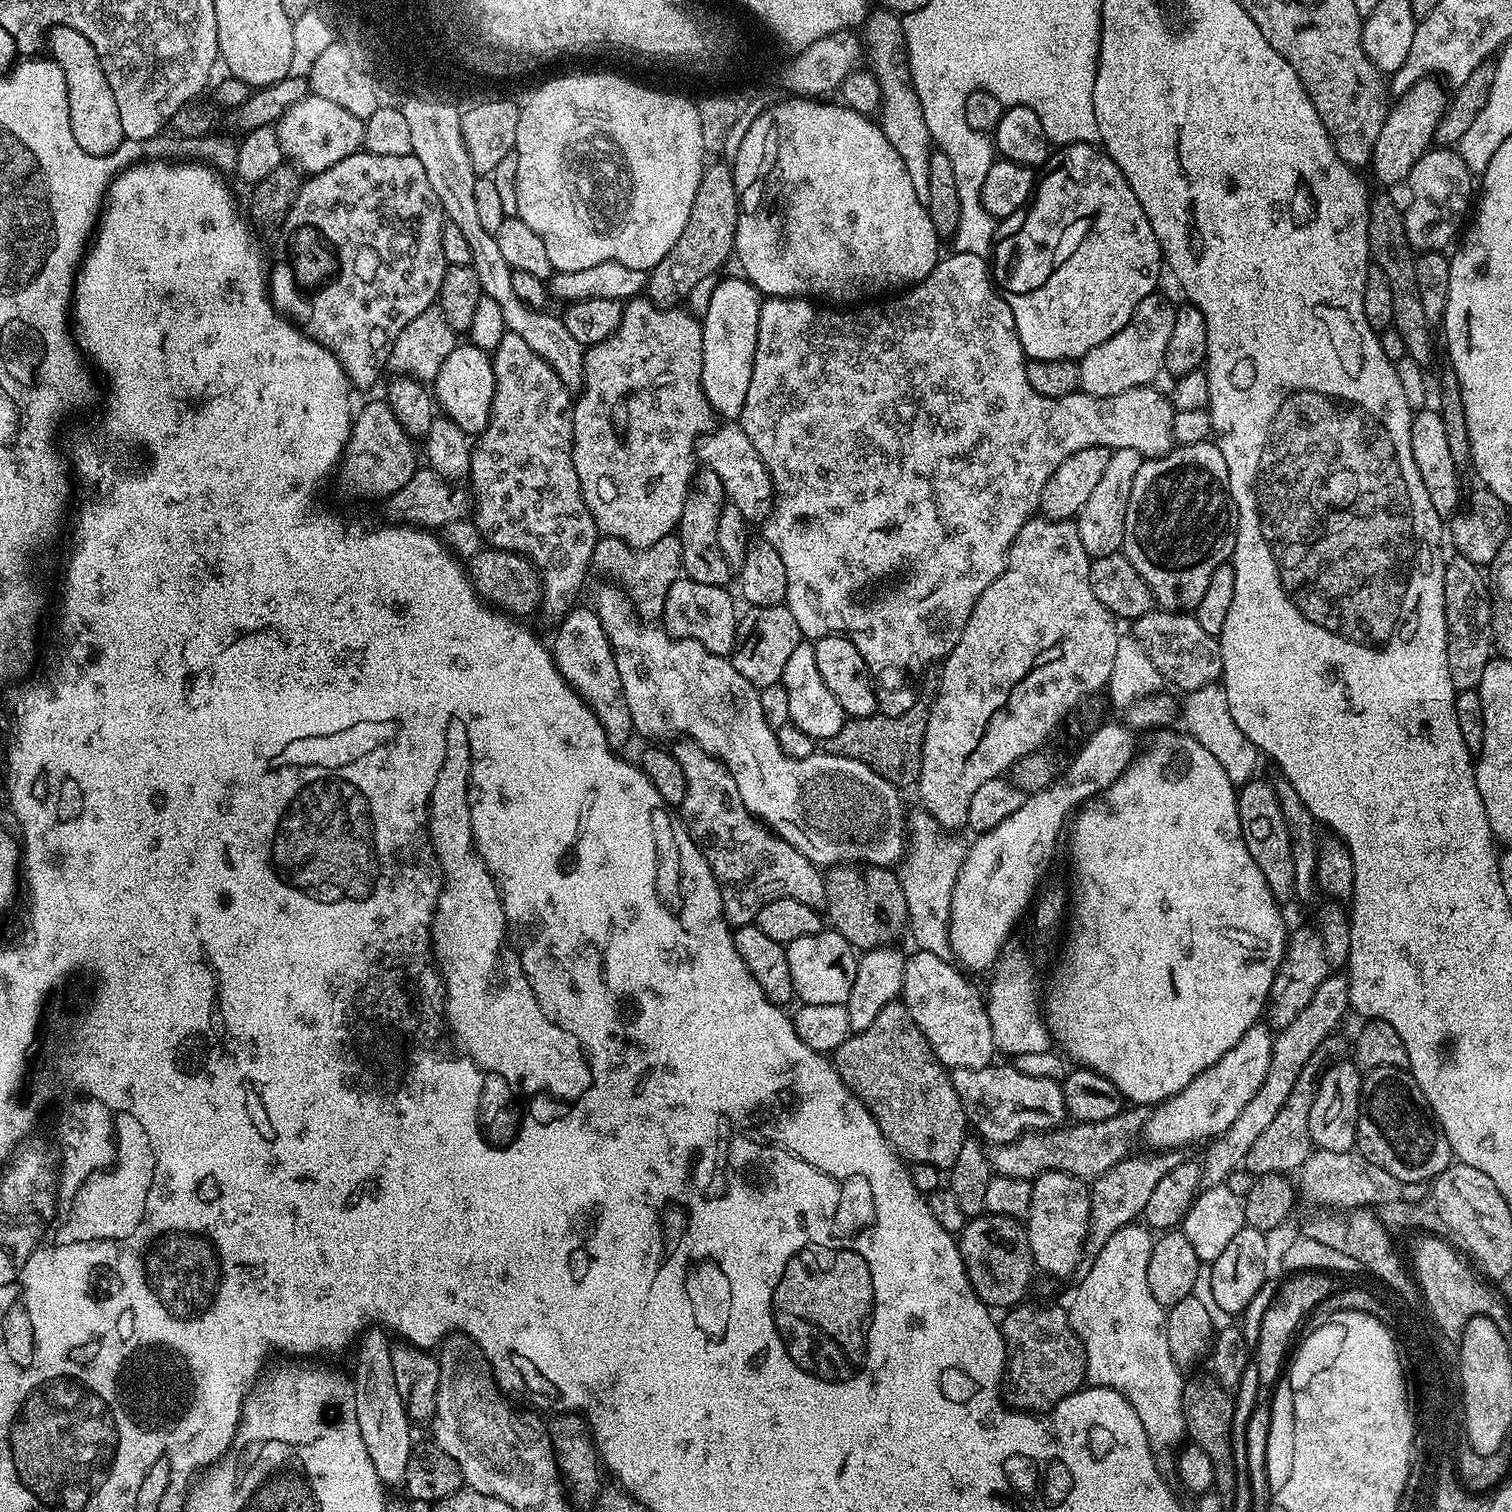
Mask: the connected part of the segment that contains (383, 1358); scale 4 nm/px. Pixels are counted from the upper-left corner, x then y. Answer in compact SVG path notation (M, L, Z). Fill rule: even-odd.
M372 1326L359 1337L355 1345L356 1352L356 1388L354 1384L354 1407L358 1418L358 1430L362 1430L362 1443L366 1445L366 1454L370 1454L370 1462L374 1462L374 1470L378 1470L380 1483L385 1486L403 1485L406 1478L406 1462L410 1462L410 1454L414 1447L412 1440L413 1421L408 1418L404 1409L402 1394L398 1394L397 1383L394 1382L391 1350L393 1345L387 1331Z

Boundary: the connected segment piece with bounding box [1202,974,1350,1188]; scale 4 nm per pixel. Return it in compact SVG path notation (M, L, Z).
M1337 974L1326 978L1318 990L1314 990L1314 998L1306 1002L1306 1010L1294 1018L1285 1028L1275 1033L1272 1042L1272 1057L1270 1058L1270 1070L1266 1074L1266 1080L1262 1086L1258 1086L1258 1094L1246 1102L1242 1114L1230 1122L1230 1126L1221 1136L1215 1137L1212 1144L1204 1152L1202 1159L1202 1184L1204 1188L1212 1188L1215 1184L1223 1184L1232 1172L1237 1171L1243 1165L1246 1154L1250 1154L1250 1146L1254 1146L1258 1134L1278 1118L1278 1110L1286 1106L1286 1098L1290 1098L1290 1090L1294 1090L1294 1082L1298 1082L1298 1074L1302 1074L1302 1066L1310 1062L1310 1054L1318 1050L1318 1046L1324 1039L1333 1035L1344 1015L1349 1015L1348 1007L1348 978L1347 975Z

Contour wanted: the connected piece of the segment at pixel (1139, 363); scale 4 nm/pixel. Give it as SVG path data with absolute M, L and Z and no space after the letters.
M1161 294L1142 298L1132 315L1132 321L1118 334L1106 338L1094 350L1080 357L1079 391L1091 396L1113 396L1122 394L1131 388L1143 388L1151 385L1156 375L1161 375L1166 358L1166 345L1170 342L1170 333L1174 331L1174 314L1177 305L1171 304Z

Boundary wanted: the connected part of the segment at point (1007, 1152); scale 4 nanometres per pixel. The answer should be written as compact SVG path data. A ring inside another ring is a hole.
M1128 1106L1114 1118L1102 1122L1076 1122L1069 1126L1050 1128L1042 1132L1025 1132L1008 1144L997 1144L987 1153L992 1171L997 1176L1035 1180L1044 1172L1065 1172L1079 1180L1091 1182L1106 1174L1110 1166L1122 1162L1141 1139L1148 1112L1140 1106Z

